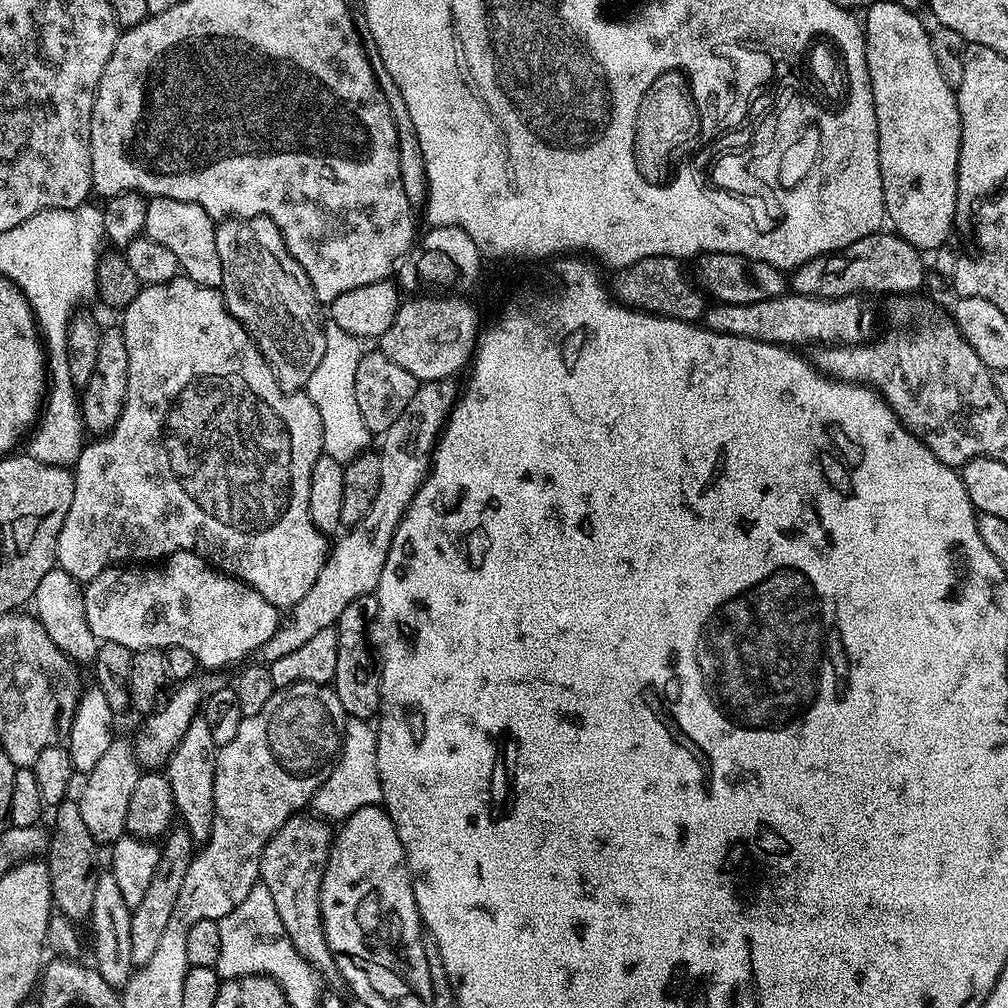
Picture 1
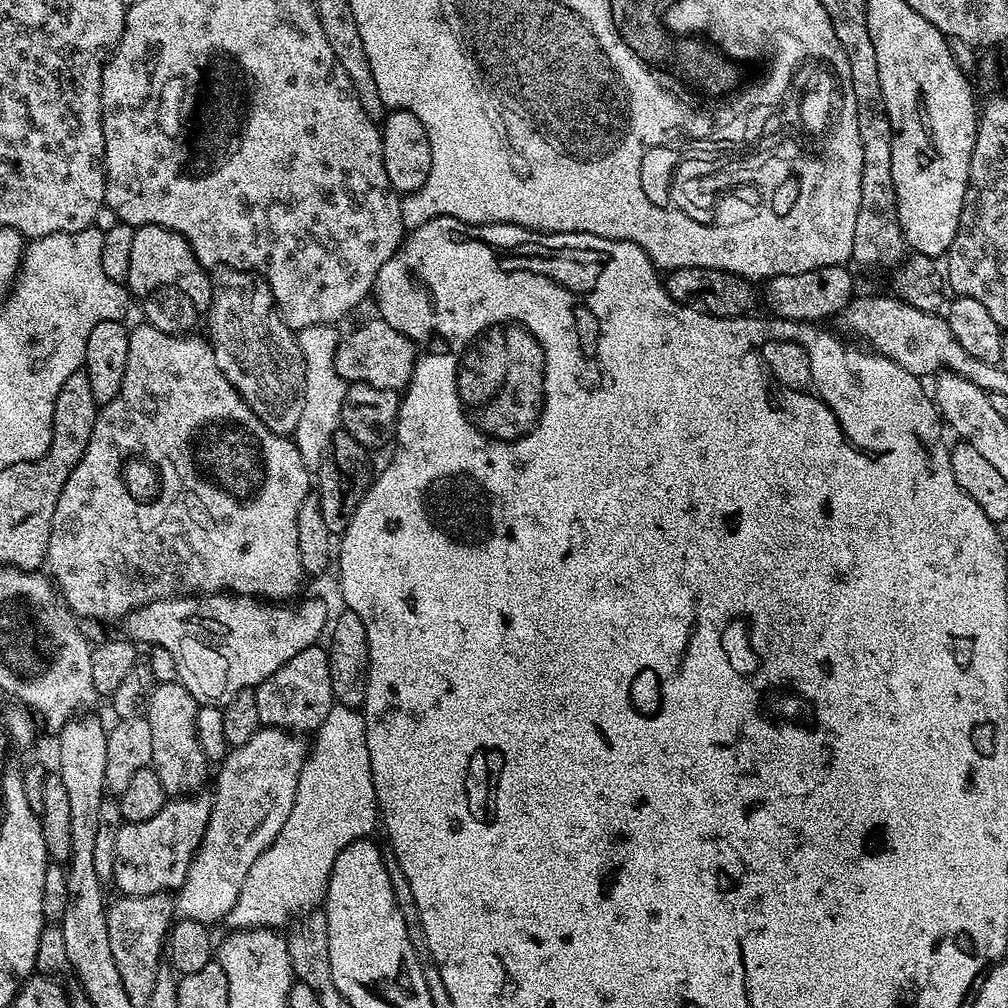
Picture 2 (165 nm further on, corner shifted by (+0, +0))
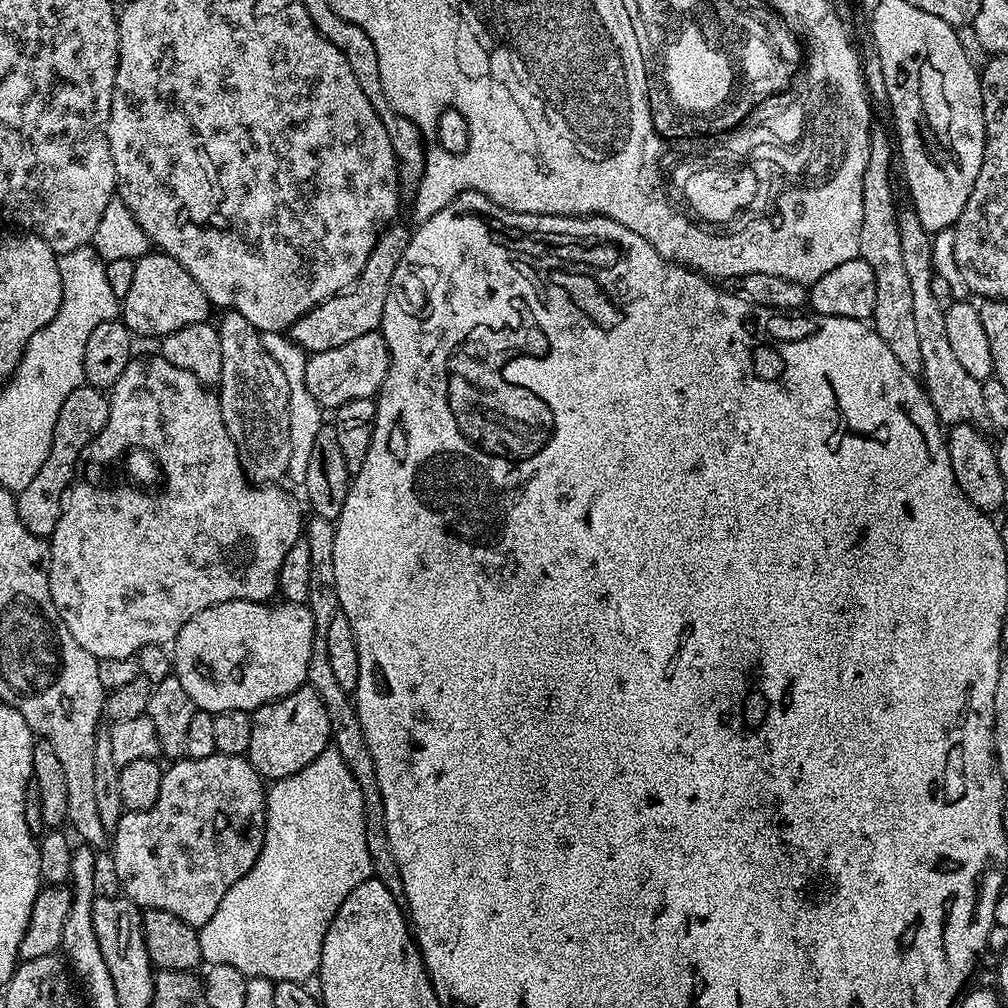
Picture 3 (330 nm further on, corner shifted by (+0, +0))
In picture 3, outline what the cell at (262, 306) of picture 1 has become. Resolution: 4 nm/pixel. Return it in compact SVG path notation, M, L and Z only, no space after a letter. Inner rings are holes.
M228 310L221 316L224 317L218 320L218 327L222 342L222 378L218 385L218 395L222 422L238 450L244 475L251 483L259 486L283 481L288 475L290 462L290 414L288 413L286 374L282 374L278 362L274 362L274 358L266 354L262 333L254 326L250 326L250 322L242 318L242 314Z

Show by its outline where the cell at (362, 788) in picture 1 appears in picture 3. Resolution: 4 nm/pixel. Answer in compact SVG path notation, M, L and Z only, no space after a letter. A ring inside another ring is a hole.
M330 746L290 778L275 781L267 789L264 802L264 841L254 866L218 902L214 918L200 929L202 961L211 966L234 966L246 977L261 976L269 982L298 980L308 982L319 973L322 942L338 906L346 894L373 875L366 848L366 822L362 790L350 774L350 766L335 746Z

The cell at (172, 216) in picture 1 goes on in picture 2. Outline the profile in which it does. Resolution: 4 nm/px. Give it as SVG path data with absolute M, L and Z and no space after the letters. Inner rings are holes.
M153 224L136 229L130 249L126 288L137 298L143 298L158 288L177 288L182 290L182 294L186 294L186 298L190 298L190 302L194 302L198 310L207 310L212 305L212 276L209 269L201 266L182 234L178 234L173 228Z

